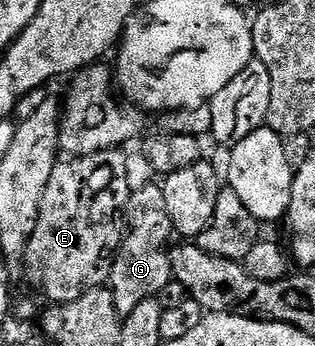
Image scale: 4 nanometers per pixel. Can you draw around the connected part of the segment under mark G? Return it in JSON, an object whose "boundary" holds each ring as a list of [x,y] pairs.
{"boundary":[[[153,182],[133,192],[128,200],[124,241],[112,259],[108,281],[108,287],[114,294],[115,309],[122,318],[128,316],[140,302],[153,299],[173,279],[171,255],[168,253],[173,243],[171,240],[174,240],[174,233],[163,187]]]}

